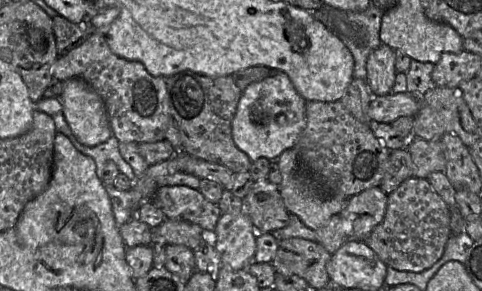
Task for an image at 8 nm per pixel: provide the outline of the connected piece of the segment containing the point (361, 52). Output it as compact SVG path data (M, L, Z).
M373 3L362 12L347 12L347 18L358 27L360 39L337 35L347 46L354 58L354 77L367 81L367 58L372 50L384 44L380 40L383 10Z

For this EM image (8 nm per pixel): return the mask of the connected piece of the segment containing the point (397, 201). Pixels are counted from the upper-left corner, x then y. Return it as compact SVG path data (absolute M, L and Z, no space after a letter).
M412 177L388 195L385 217L365 243L387 267L420 273L431 268L442 257L452 236L450 223L449 206L428 180Z

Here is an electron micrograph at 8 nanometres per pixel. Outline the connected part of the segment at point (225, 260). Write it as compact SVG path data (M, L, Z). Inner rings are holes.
M222 213L214 232L222 267L234 271L247 269L254 260L257 236L248 213Z

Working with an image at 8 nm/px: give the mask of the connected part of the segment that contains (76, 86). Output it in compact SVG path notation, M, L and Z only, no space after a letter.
M69 78L63 84L63 113L76 139L89 147L108 140L113 132L101 97L81 78Z

